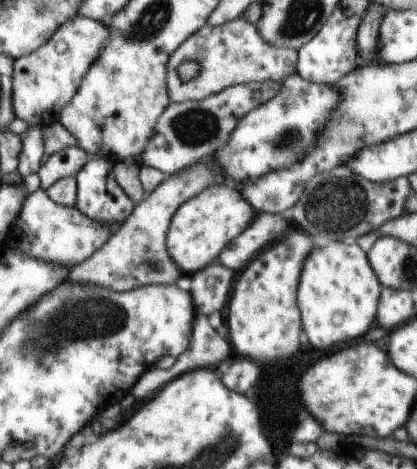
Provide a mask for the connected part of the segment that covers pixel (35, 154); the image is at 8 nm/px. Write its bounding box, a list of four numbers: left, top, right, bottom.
[17,125,45,179]

